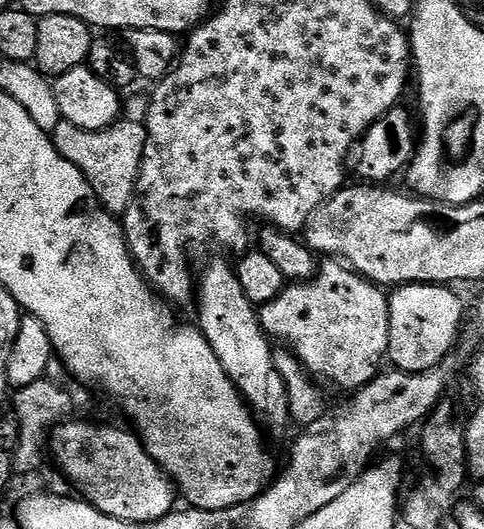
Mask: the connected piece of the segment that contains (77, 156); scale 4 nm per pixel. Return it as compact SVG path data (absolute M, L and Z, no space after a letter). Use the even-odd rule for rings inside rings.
M120 119L101 131L85 131L63 120L57 123L53 134L59 154L69 159L69 163L73 163L73 167L77 167L77 171L81 171L85 179L89 179L89 187L93 187L100 205L116 215L127 212L135 194L135 184L141 171L146 138L146 124L133 123L126 119Z

